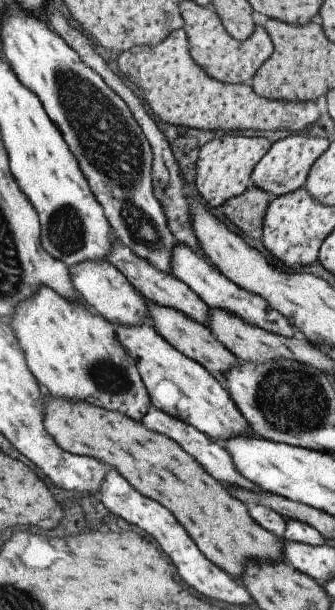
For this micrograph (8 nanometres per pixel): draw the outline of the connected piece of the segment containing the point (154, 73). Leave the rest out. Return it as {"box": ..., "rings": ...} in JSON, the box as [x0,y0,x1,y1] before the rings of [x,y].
{"box":[116,29,318,132],"rings":[[[183,29],[172,31],[162,42],[149,47],[148,45],[136,45],[116,56],[116,64],[138,90],[144,102],[150,106],[150,110],[166,124],[198,128],[201,131],[232,132],[232,130],[290,130],[301,132],[313,122],[316,122],[318,108],[312,101],[284,102],[282,100],[270,100],[259,97],[248,84],[226,84],[209,77],[192,59],[188,52],[187,38]]]}

